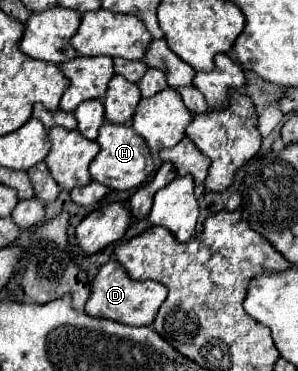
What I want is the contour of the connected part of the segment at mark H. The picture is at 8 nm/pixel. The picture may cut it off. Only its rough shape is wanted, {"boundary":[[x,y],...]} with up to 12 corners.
{"boundary":[[105,122],[89,172],[111,190],[143,184],[155,168],[131,126]]}

